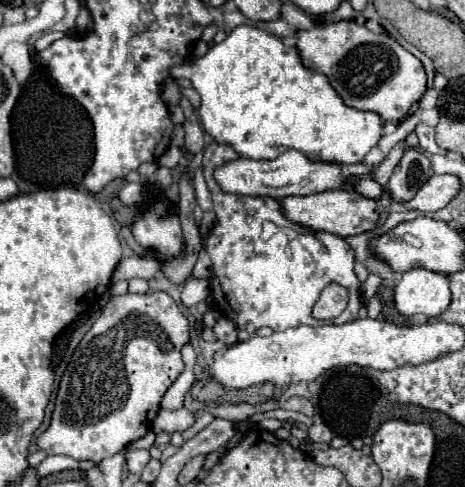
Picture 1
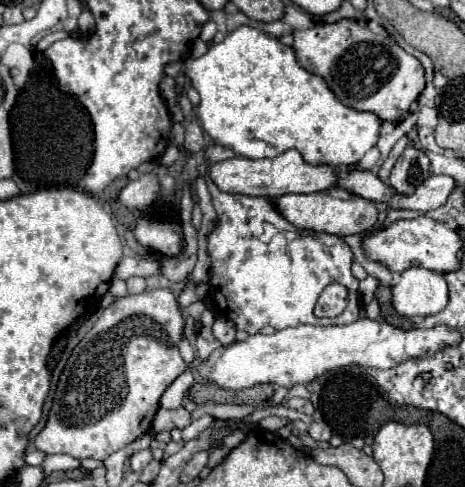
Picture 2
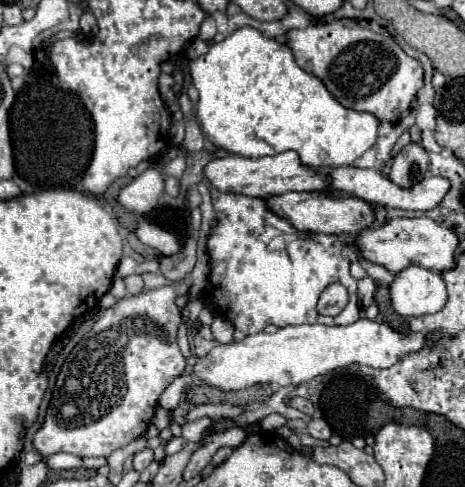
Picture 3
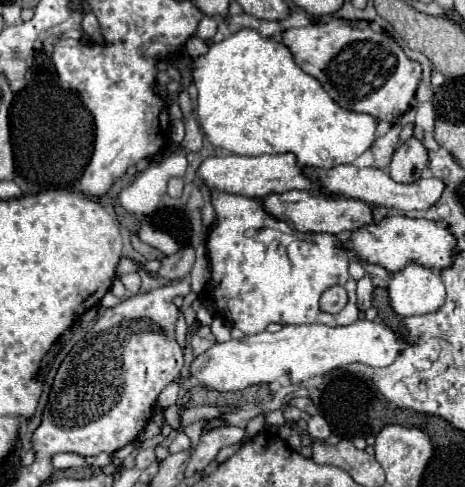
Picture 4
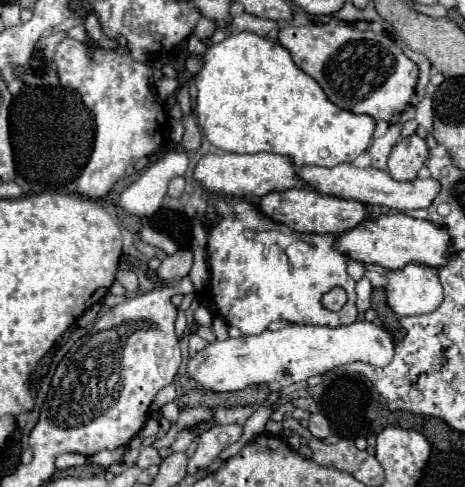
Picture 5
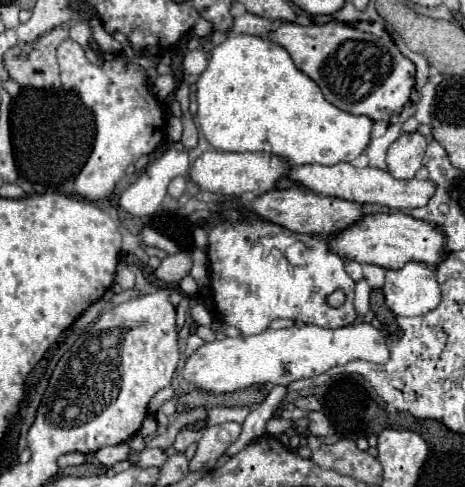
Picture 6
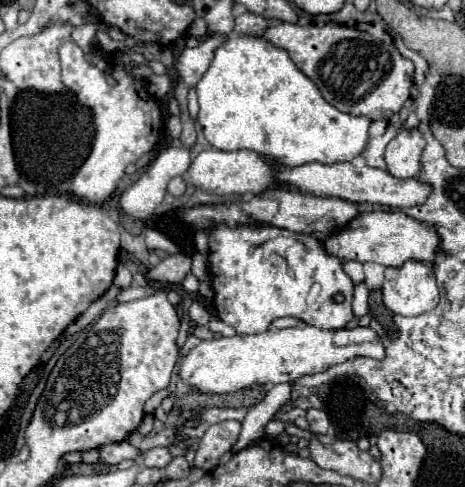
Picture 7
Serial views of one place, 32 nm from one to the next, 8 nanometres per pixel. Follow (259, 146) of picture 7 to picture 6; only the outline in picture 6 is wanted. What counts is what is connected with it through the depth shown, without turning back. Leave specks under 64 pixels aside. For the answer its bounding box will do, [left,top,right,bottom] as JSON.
[196,34,372,166]

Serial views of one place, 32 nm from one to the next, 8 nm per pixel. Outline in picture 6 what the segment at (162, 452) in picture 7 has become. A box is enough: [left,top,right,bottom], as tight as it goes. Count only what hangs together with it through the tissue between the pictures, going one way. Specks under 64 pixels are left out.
[138,448,168,468]

